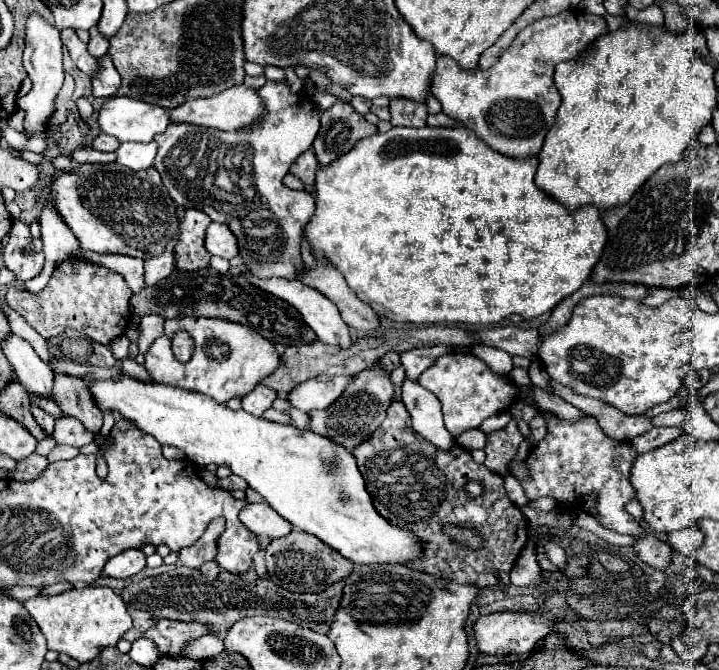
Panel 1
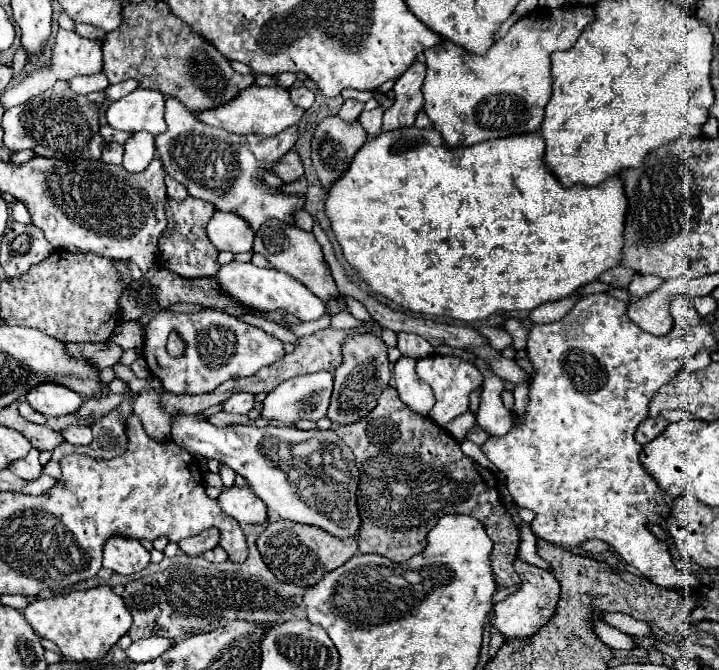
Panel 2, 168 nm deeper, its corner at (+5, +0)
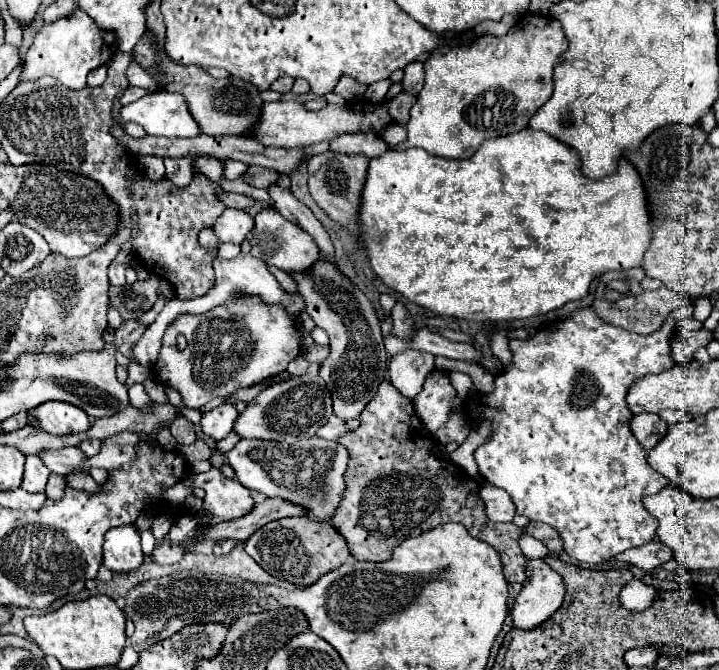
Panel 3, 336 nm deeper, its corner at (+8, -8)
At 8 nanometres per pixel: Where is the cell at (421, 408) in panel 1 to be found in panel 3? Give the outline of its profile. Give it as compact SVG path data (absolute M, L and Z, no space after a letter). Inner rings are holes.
M403 351L391 357L389 363L389 377L391 377L391 385L407 399L415 399L421 389L423 389L423 381L425 375L429 371L435 369L435 357L429 353L419 353L419 351Z

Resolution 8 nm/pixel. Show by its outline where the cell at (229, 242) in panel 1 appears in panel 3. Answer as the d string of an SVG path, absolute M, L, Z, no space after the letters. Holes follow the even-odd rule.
M225 209L213 225L219 243L233 243L233 245L241 245L251 229L253 229L253 217L237 209Z

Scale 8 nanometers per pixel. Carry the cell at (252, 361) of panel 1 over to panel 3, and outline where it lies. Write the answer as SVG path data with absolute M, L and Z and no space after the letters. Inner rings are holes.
M233 299L225 307L207 311L205 315L181 315L163 335L163 345L155 365L151 367L159 381L181 393L183 405L199 409L213 397L231 395L243 387L257 385L287 369L287 363L299 355L301 347L295 339L291 319L279 307L265 307L259 299Z

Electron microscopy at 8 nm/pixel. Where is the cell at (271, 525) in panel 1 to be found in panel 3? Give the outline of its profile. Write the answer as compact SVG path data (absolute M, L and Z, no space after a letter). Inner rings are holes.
M217 469L197 473L193 485L207 493L203 499L203 509L207 509L215 521L233 521L253 511L255 501L251 491L237 479L225 479Z

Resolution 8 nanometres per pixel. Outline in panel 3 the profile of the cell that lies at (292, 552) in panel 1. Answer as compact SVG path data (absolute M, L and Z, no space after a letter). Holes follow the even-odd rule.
M285 517L255 531L245 543L245 551L273 577L295 585L313 585L323 573L341 567L349 553L345 539L327 523L315 523L303 517Z

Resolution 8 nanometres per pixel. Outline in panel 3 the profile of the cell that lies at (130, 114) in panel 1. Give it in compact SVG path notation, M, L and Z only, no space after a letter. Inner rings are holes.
M169 91L145 95L131 105L121 107L121 123L137 123L147 135L157 137L193 137L199 135L197 123L191 119L185 97Z

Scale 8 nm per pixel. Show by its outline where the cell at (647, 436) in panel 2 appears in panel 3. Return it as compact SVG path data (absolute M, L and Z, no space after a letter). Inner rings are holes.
M641 413L631 419L631 431L643 449L655 447L667 433L667 423L655 413Z

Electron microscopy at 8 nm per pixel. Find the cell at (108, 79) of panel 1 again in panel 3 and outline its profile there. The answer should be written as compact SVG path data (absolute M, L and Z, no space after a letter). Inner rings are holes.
M127 87L127 89L123 91L123 95L119 97L119 101L121 101L121 105L129 105L129 103L141 99L143 95L147 95L145 89L141 89L141 87Z

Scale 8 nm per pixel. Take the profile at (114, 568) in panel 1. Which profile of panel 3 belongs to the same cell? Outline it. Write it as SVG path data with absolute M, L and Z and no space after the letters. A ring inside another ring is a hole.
M115 527L105 535L103 565L113 573L131 573L143 565L141 539L135 527Z

